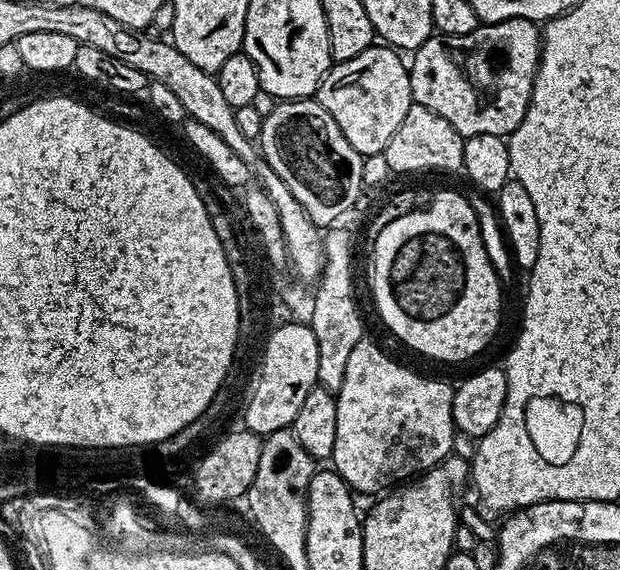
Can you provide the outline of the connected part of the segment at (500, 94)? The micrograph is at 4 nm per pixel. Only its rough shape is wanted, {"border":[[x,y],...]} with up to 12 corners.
{"border":[[541,27],[436,34],[411,55],[411,101],[465,138],[526,116]]}

